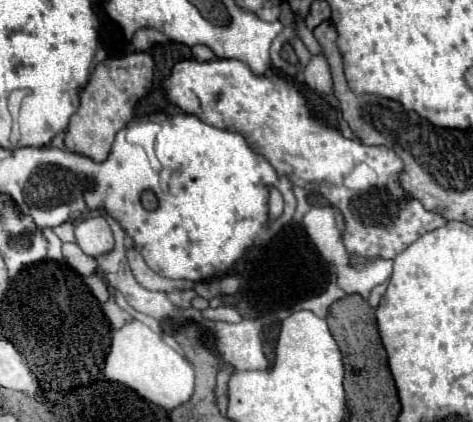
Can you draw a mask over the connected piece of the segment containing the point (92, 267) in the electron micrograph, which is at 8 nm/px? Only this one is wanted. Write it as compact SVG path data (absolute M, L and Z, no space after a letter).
M64 243L62 253L66 257L66 261L70 263L72 269L76 269L82 277L90 277L94 273L98 273L98 261L90 255L86 255L76 243Z

